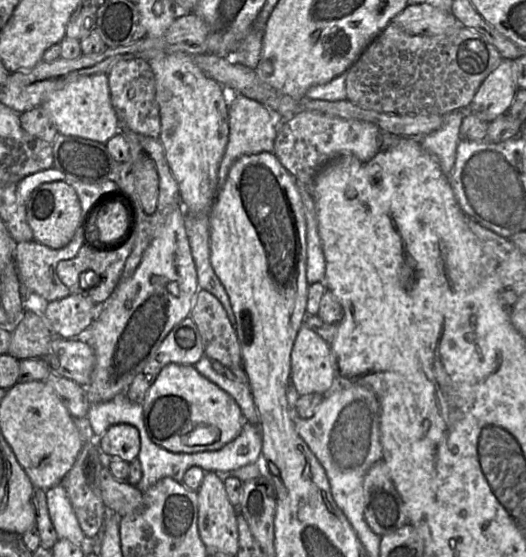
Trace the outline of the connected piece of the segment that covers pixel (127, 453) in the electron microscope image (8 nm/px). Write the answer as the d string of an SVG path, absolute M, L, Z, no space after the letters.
M126 423L112 425L101 437L99 447L106 457L130 463L138 458L140 451L139 431Z

